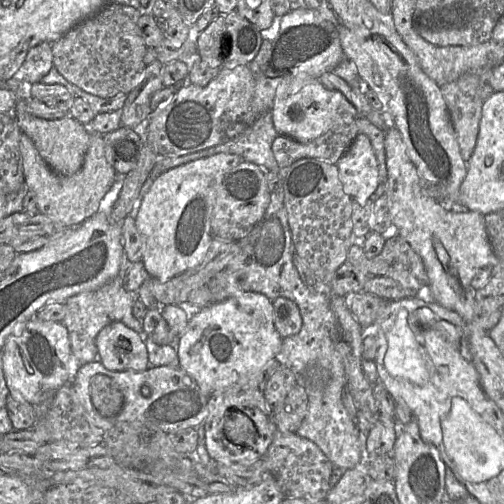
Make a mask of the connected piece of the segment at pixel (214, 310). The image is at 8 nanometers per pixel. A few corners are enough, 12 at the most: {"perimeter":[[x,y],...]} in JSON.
{"perimeter":[[242,292],[192,312],[179,367],[212,394],[282,340],[273,302]]}

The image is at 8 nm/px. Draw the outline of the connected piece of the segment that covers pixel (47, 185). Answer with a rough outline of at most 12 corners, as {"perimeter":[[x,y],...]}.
{"perimeter":[[23,133],[25,184],[38,212],[60,225],[93,216],[116,180],[103,136],[84,163],[55,173]]}

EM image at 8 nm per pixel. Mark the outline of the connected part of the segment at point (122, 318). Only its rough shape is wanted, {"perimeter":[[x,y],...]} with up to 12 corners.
{"perimeter":[[117,275],[69,297],[61,323],[82,365],[97,361],[95,340],[122,322],[138,334],[135,293]]}

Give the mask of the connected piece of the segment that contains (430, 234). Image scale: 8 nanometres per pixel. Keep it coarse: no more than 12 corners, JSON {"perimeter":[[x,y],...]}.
{"perimeter":[[385,131],[393,231],[421,257],[432,303],[465,322],[471,281],[501,262],[485,215],[436,201]]}

